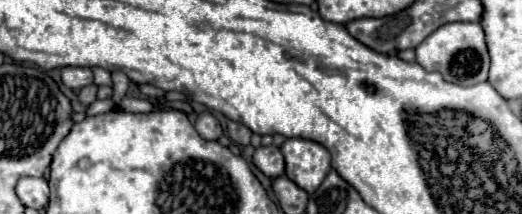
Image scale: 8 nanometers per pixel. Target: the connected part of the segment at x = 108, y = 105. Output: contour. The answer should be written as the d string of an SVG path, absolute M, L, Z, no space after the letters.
M110 99L106 100L95 100L92 104L90 104L86 110L86 115L95 116L103 113L110 112L117 108L117 105Z

